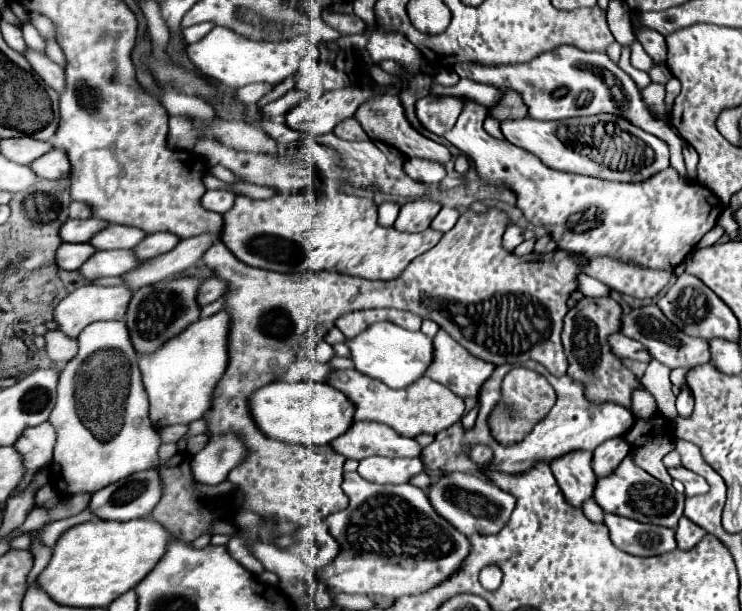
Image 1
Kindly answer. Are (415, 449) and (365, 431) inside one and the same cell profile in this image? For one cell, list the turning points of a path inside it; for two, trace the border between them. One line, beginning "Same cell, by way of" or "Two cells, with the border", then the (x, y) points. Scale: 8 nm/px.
Same cell, by way of (376, 439)

